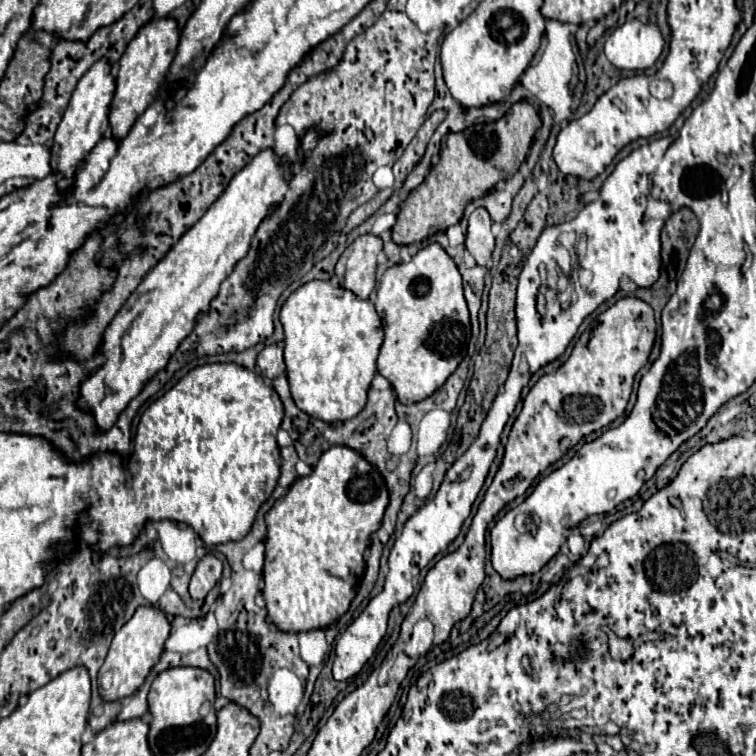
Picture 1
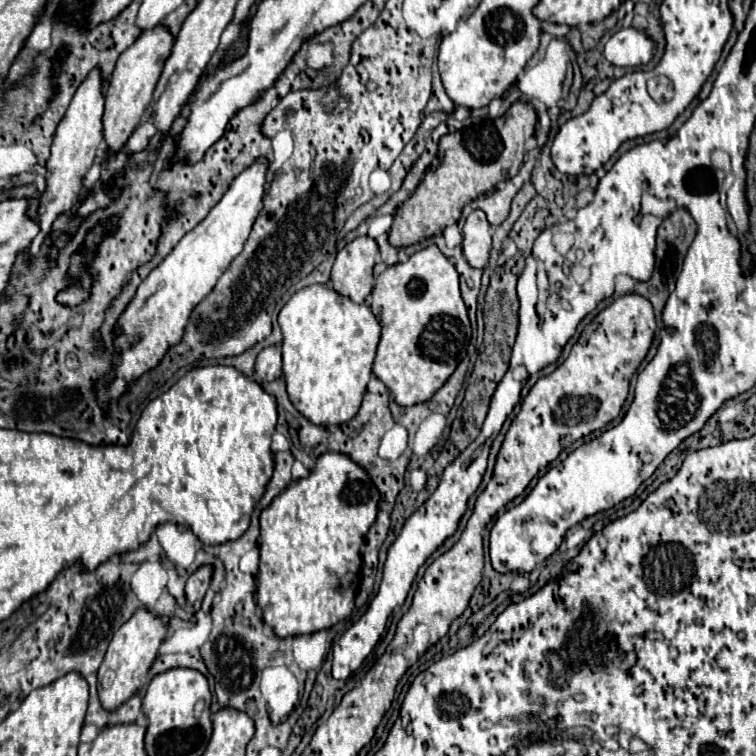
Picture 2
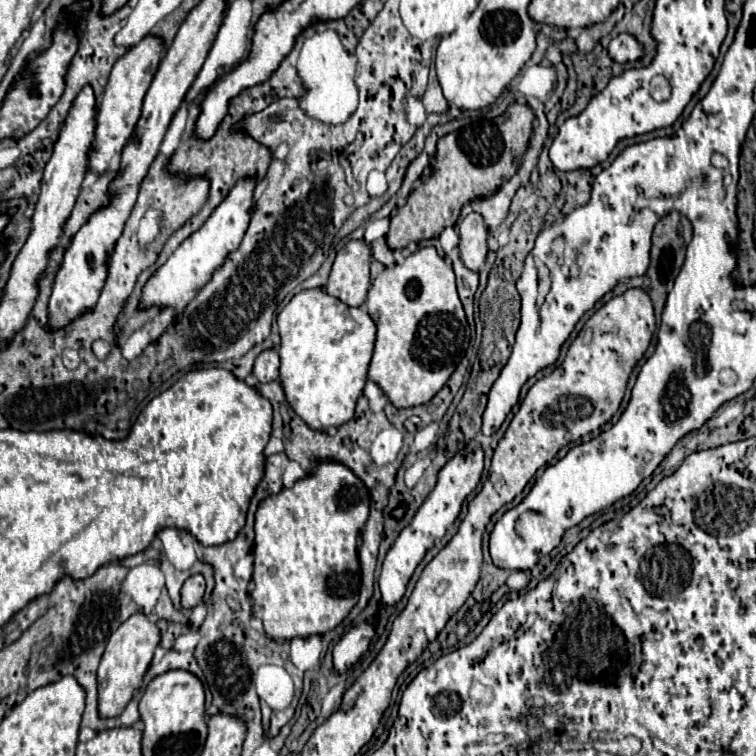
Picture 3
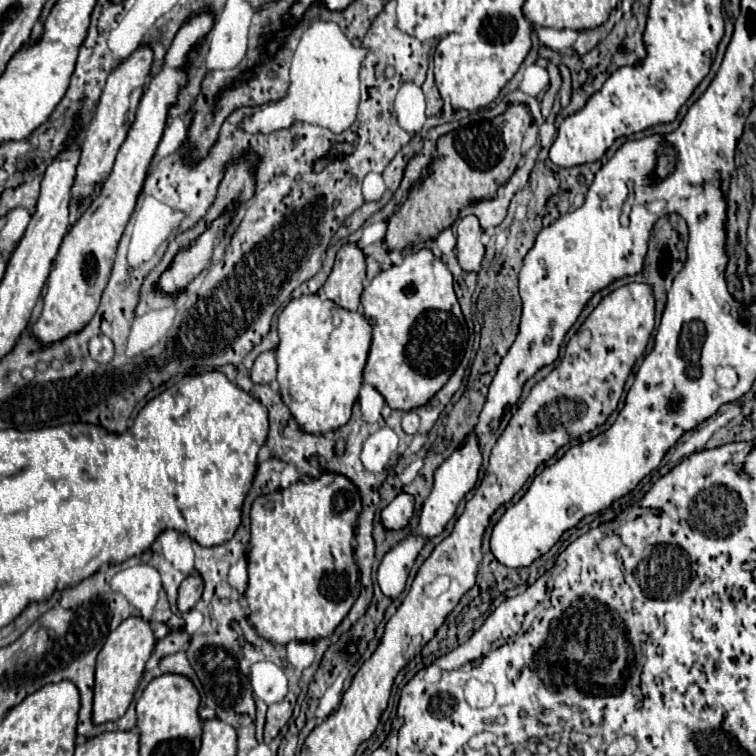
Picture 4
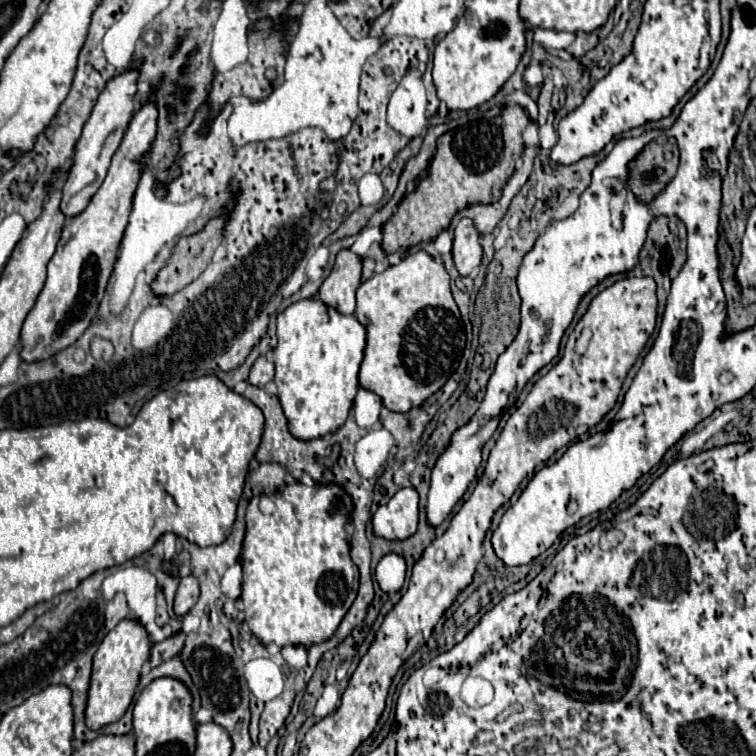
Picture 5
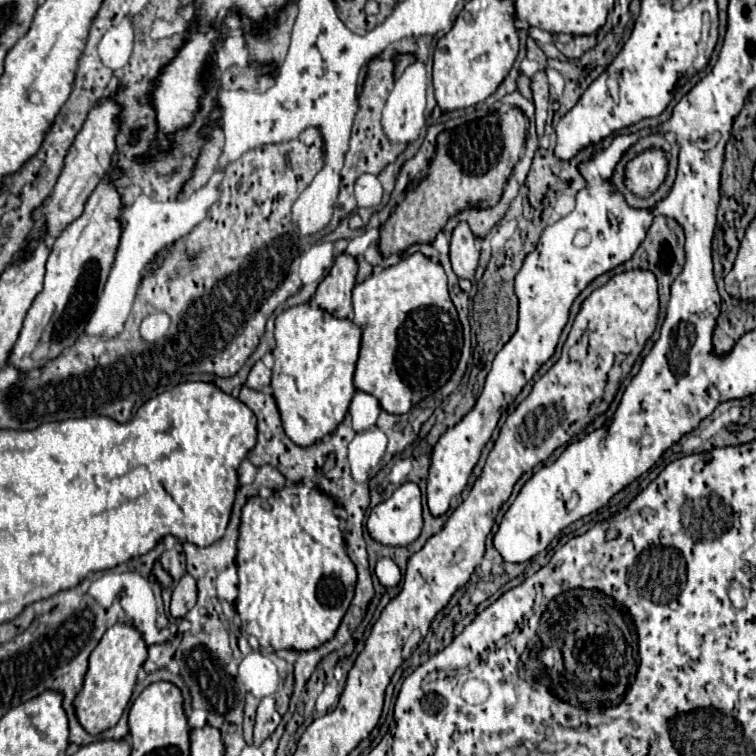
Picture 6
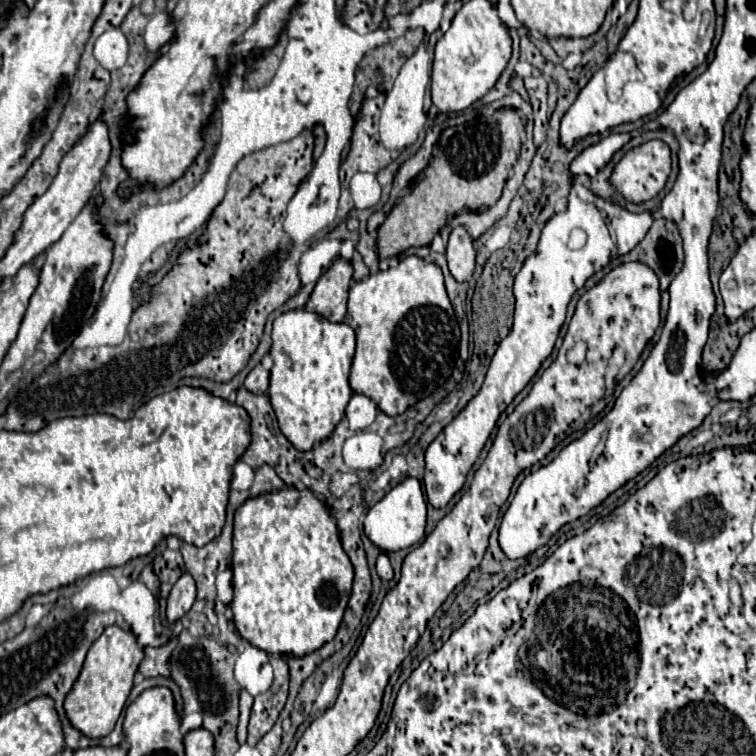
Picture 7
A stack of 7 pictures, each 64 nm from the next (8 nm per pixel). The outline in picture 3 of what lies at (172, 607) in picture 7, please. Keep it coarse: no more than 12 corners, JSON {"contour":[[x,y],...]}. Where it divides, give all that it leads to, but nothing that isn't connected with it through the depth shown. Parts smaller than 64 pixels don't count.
{"contour":[[202,574],[190,576],[180,590],[182,608],[194,608],[206,590]]}

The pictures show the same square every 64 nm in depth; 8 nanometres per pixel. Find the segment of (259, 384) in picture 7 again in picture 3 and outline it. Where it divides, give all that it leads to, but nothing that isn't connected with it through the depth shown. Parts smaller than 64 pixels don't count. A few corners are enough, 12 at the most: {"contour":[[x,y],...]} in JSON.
{"contour":[[274,348],[258,354],[252,374],[258,382],[278,380]]}

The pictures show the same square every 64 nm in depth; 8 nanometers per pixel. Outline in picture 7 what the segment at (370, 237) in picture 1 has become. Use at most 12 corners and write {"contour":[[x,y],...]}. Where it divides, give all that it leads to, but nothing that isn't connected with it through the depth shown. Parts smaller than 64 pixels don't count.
{"contour":[[336,260],[316,282],[312,312],[346,316],[352,266]]}

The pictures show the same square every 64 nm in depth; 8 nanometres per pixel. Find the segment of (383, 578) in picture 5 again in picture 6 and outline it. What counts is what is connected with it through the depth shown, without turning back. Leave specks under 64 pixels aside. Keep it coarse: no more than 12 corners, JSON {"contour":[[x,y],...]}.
{"contour":[[387,557],[376,563],[382,586],[400,582],[398,566]]}

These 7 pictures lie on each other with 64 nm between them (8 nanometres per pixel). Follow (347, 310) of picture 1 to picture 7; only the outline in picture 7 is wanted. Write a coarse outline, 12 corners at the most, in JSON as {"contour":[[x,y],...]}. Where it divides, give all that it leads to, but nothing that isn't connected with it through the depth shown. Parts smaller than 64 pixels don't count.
{"contour":[[308,308],[274,320],[270,404],[300,450],[352,396],[356,336]]}

